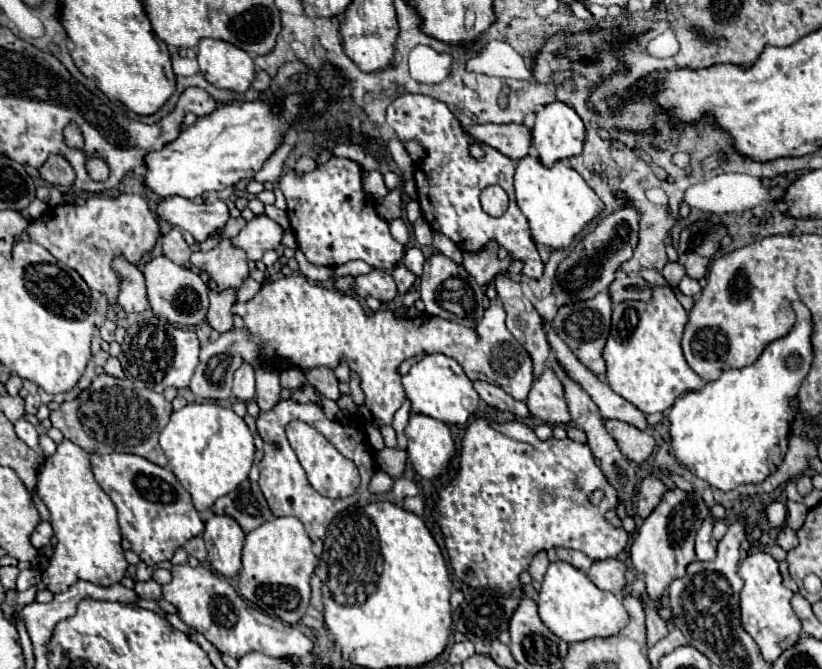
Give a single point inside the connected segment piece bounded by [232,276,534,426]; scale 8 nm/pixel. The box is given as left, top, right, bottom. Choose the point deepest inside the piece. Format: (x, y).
(305, 323)

